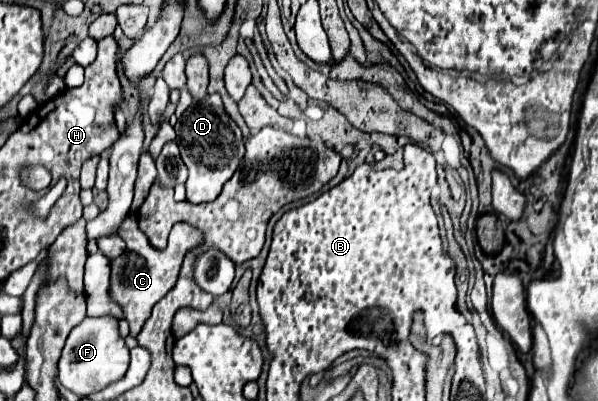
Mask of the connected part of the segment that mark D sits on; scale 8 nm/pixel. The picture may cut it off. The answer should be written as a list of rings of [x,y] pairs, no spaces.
[[[213,93],[201,101],[193,101],[193,105],[177,121],[175,131],[177,131],[177,145],[181,151],[181,159],[189,169],[189,179],[185,183],[187,201],[189,203],[209,203],[209,201],[217,199],[225,181],[231,179],[231,175],[235,173],[235,169],[239,167],[239,163],[245,155],[241,129],[225,113],[221,95]]]

